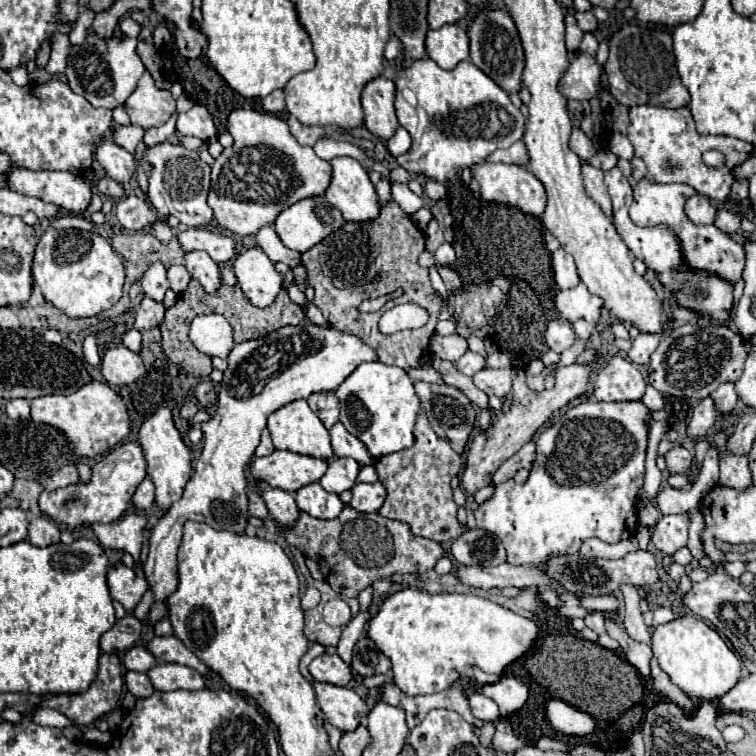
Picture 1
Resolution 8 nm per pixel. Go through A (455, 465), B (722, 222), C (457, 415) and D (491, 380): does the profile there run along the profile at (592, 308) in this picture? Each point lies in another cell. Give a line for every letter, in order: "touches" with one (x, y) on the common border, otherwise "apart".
A: apart
B: apart
C: apart
D: apart

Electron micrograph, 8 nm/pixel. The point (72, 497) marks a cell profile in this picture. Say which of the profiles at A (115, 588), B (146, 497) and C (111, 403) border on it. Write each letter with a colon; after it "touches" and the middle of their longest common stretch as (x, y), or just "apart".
A: apart
B: touches (136, 489)
C: touches (113, 447)

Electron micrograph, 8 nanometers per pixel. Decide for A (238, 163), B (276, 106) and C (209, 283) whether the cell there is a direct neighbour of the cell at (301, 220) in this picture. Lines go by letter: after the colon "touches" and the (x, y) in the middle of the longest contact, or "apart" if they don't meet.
A: touches (293, 204)
B: apart
C: apart

